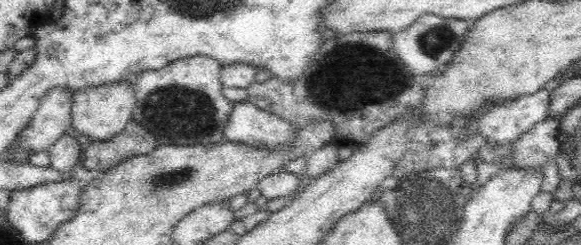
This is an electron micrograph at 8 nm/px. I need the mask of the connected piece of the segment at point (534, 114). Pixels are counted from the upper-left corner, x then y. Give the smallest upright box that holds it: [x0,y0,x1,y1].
[476,88,551,146]

